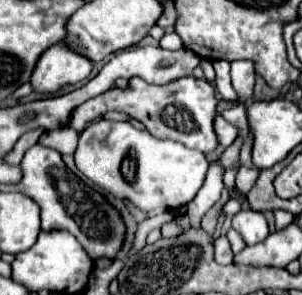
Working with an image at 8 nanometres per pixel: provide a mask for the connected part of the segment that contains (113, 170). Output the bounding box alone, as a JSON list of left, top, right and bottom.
[75,119,209,211]

